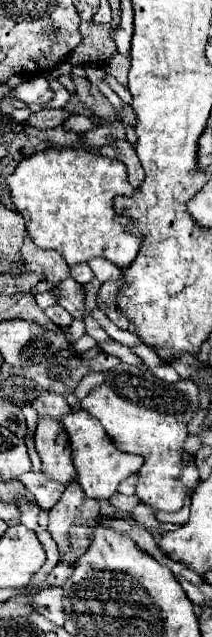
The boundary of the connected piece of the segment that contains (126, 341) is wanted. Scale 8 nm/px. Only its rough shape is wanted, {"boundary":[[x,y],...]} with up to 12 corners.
{"boundary":[[94,310],[94,320],[120,344],[142,346],[140,338],[116,328],[102,312]]}

